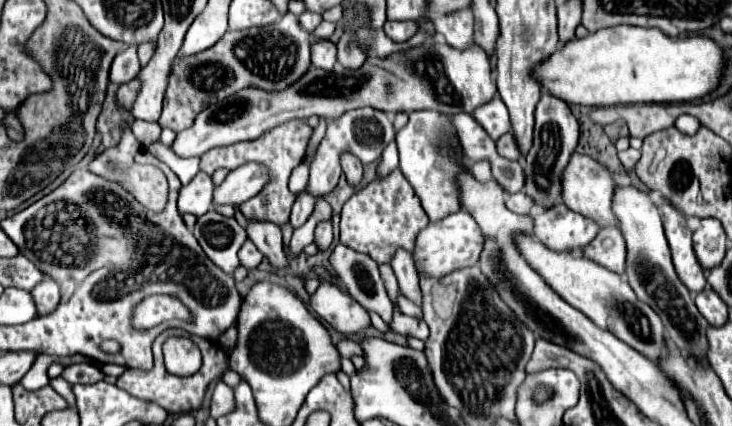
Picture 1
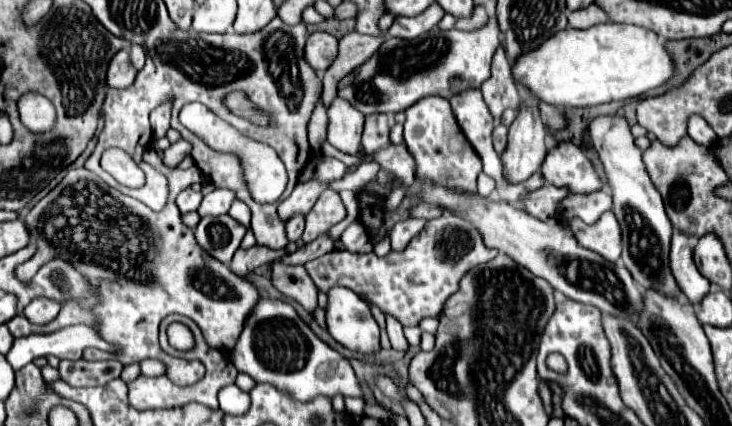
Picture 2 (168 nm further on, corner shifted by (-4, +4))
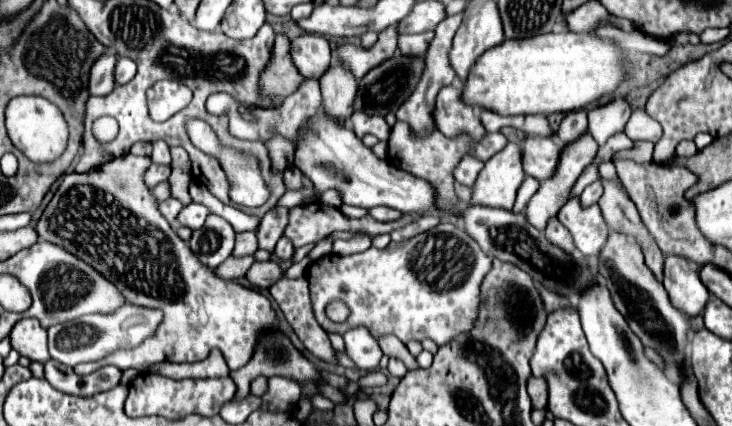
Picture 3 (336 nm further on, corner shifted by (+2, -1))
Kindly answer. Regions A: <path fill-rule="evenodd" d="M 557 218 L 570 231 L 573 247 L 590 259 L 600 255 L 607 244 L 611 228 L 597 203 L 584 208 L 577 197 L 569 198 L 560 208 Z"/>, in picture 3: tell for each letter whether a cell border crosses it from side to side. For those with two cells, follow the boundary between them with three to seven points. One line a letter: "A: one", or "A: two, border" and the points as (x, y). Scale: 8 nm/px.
A: one

